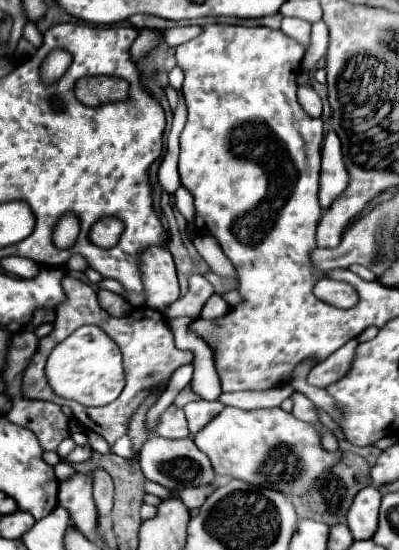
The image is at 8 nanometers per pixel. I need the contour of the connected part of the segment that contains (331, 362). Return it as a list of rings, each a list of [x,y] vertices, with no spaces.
[[[351,339],[349,343],[345,343],[341,349],[337,349],[333,355],[329,355],[327,359],[319,361],[307,375],[307,383],[315,385],[315,387],[327,387],[335,381],[339,381],[347,369],[351,367],[353,355],[355,355],[355,347],[357,347],[357,339]]]

